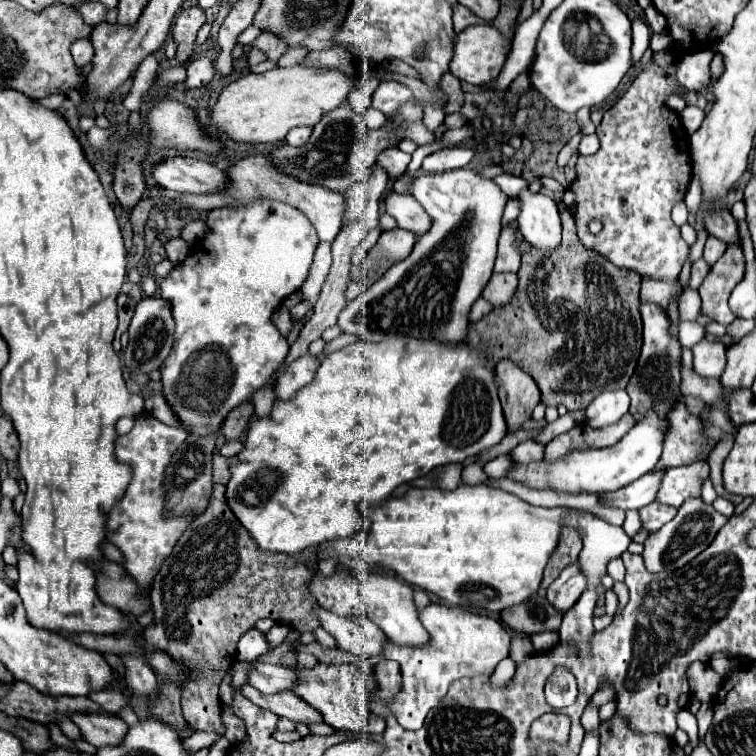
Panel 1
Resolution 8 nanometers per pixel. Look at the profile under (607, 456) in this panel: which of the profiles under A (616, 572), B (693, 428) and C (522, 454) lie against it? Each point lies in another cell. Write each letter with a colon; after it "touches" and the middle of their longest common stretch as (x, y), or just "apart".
A: apart
B: touches (662, 445)
C: touches (530, 461)

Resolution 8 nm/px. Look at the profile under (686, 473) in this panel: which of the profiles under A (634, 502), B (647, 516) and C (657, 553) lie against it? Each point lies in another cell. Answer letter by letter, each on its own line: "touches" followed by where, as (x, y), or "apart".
A: touches (659, 485)
B: touches (665, 504)
C: touches (688, 498)

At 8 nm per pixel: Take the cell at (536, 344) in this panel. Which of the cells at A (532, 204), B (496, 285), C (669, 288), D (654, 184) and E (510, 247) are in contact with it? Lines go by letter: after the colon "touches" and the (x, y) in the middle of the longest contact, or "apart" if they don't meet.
A: touches (560, 235)
B: touches (512, 295)
C: touches (639, 289)
D: touches (602, 254)
E: touches (520, 262)

